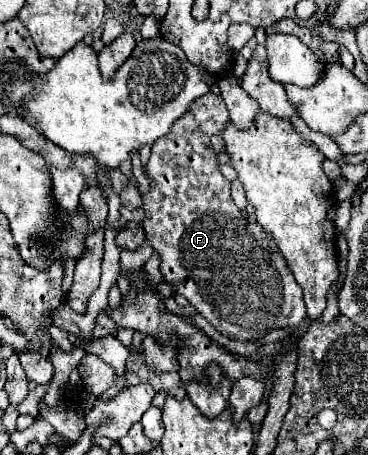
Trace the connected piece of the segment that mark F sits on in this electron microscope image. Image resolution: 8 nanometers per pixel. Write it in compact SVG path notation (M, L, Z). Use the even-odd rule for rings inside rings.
M205 93L201 95L197 101L193 101L189 113L185 113L185 117L181 117L181 121L177 121L177 125L173 125L173 129L157 139L157 143L153 143L151 147L151 157L149 157L149 163L147 163L147 173L149 173L149 183L151 183L151 191L147 197L143 197L143 207L145 207L145 219L143 219L143 229L145 229L145 237L147 241L151 243L151 247L155 251L161 253L161 273L165 277L165 281L173 283L175 291L181 293L221 335L233 339L233 341L257 341L261 339L263 335L267 335L269 331L273 329L295 329L299 327L305 319L307 319L307 313L305 313L305 303L303 303L303 293L301 293L301 287L297 285L293 273L289 271L283 255L279 253L279 249L275 247L271 235L259 225L259 223L251 223L247 221L247 217L235 207L233 199L231 199L231 183L223 177L223 173L217 169L217 153L213 151L211 147L211 137L213 135L221 135L221 129L229 125L229 111L225 109L225 103L221 101L221 97L217 97L215 93Z

